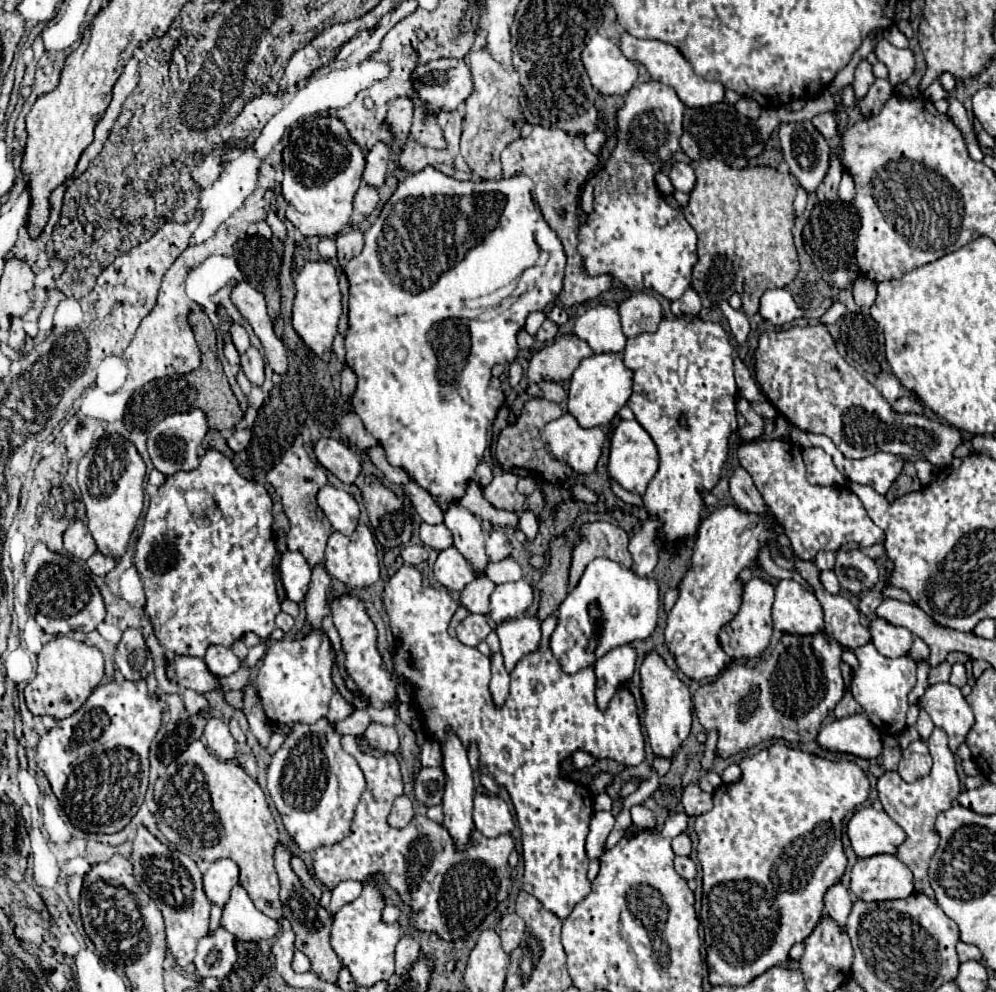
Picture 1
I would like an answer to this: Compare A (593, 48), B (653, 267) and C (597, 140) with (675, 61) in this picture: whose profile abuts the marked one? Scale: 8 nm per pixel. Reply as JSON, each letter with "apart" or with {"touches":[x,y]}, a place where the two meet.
{"A":{"touches":[625,55]},"B":{"touches":[671,87]},"C":"apart"}

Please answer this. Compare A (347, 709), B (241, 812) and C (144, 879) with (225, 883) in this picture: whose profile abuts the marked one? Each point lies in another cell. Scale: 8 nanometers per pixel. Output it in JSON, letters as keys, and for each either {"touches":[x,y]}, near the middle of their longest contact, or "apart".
{"A":"apart","B":{"touches":[236,865]},"C":{"touches":[204,891]}}

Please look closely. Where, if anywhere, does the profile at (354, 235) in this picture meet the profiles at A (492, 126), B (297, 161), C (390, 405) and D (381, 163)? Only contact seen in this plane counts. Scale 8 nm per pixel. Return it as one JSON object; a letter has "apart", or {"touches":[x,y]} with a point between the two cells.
{"A":"apart","B":{"touches":[342,230]},"C":{"touches":[358,254]},"D":"apart"}

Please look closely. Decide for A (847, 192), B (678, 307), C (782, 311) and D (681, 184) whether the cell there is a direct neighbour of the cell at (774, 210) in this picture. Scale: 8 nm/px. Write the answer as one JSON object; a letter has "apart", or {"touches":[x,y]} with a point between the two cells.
{"A":"apart","B":{"touches":[698,293]},"C":{"touches":[764,292]},"D":{"touches":[695,179]}}

